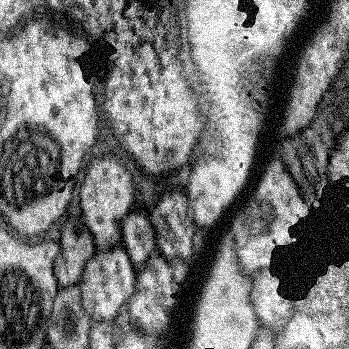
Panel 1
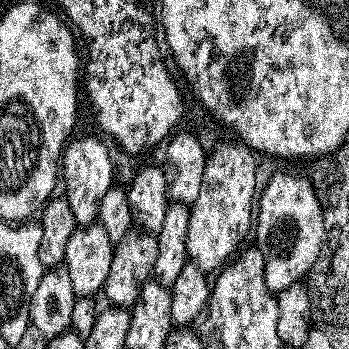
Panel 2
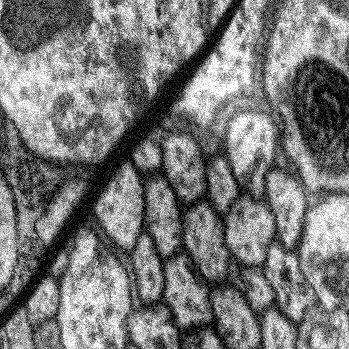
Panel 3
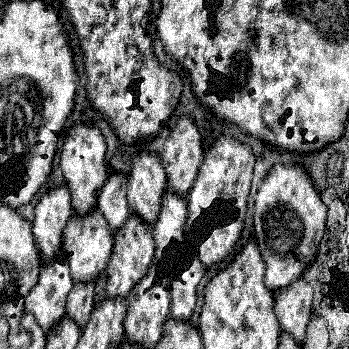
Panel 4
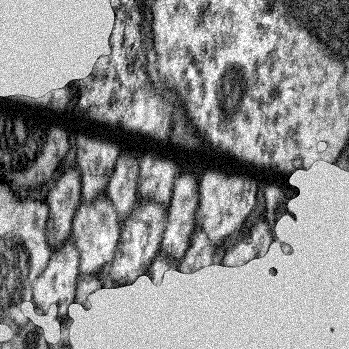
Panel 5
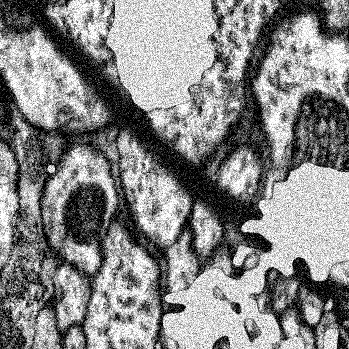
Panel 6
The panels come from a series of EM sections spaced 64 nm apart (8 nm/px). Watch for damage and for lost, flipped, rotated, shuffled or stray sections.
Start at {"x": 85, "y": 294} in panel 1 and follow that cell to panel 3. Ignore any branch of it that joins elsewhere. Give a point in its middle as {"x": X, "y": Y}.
{"x": 249, "y": 227}

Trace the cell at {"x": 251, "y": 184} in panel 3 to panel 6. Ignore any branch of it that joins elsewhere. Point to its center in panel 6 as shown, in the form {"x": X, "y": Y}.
{"x": 237, "y": 184}

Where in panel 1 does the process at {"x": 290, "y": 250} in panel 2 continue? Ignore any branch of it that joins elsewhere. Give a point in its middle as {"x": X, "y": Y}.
{"x": 270, "y": 214}

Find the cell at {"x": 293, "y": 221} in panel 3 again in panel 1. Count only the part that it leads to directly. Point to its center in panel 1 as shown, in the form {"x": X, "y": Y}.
{"x": 77, "y": 244}

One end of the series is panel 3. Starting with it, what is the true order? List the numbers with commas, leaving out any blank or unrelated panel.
3, 4, 6, 5, 2, 1

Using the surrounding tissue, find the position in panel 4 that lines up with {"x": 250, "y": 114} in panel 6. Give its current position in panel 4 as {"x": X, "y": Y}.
{"x": 83, "y": 100}

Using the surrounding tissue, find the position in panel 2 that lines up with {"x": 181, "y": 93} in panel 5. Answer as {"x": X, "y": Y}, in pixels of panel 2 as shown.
{"x": 189, "y": 71}

